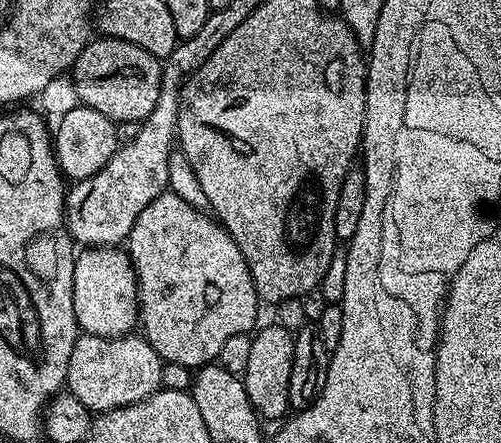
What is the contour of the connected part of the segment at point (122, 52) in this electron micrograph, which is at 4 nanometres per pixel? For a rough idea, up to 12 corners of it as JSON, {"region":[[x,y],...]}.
{"region":[[96,37],[70,68],[81,104],[120,122],[158,105],[161,60]]}

